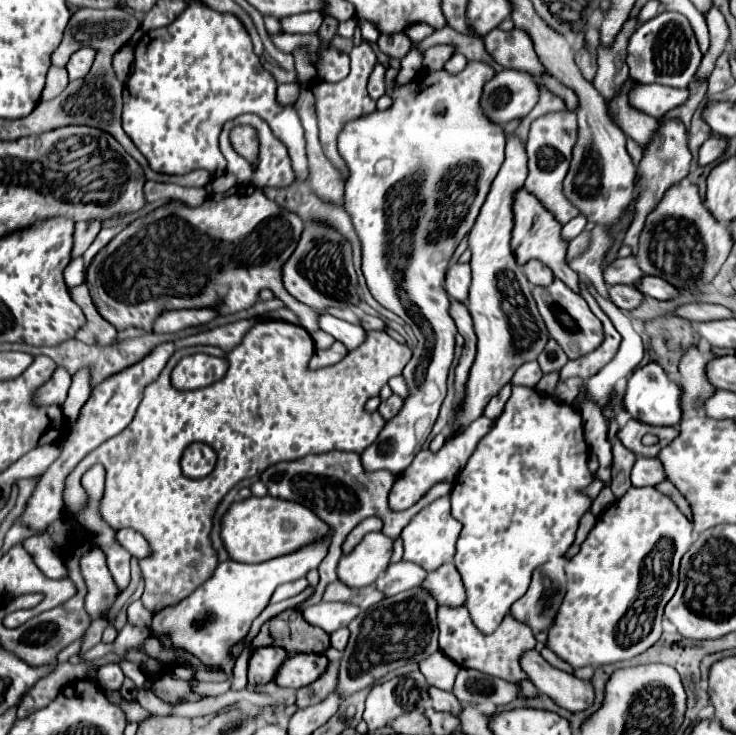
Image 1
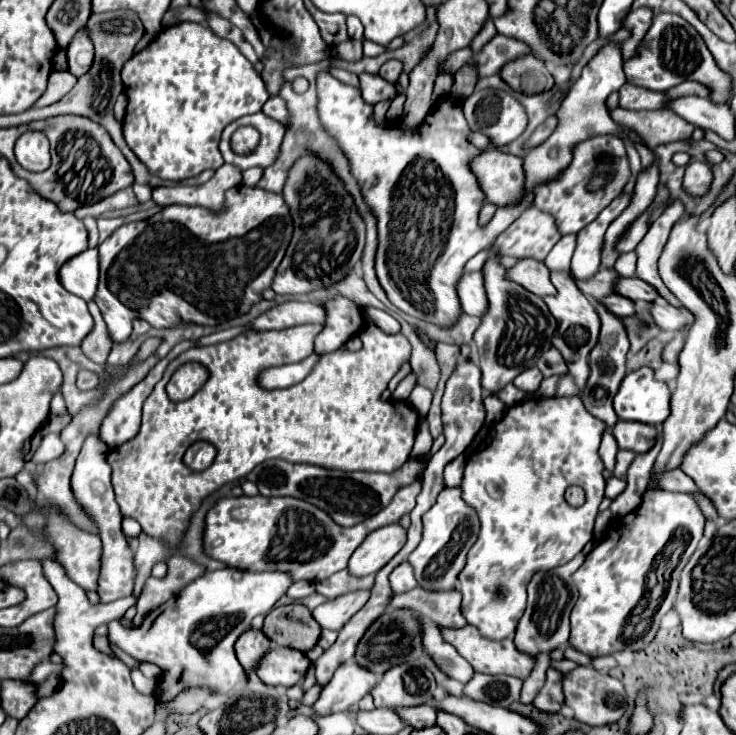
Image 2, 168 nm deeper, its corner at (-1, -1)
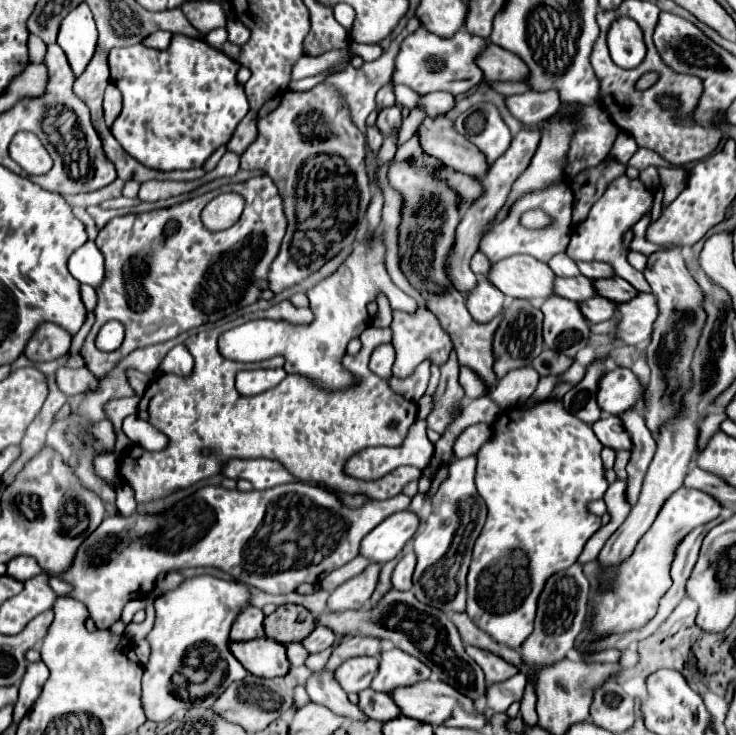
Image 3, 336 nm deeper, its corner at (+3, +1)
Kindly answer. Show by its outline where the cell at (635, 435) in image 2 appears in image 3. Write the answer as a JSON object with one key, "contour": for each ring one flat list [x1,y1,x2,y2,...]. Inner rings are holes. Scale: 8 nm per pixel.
{"contour":[[616,416,598,420,594,424,594,432,596,432,598,440,612,450,632,450,632,438,630,438,628,430,624,428,624,424,620,422,620,418,616,418]]}

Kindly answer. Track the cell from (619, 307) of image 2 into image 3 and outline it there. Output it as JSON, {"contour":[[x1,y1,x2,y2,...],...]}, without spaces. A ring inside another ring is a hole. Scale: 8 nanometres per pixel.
{"contour":[[594,296,592,300,586,300,584,304,580,304,580,310,584,312,584,316,592,322,592,324,598,324,598,322,604,322,604,320,610,320,616,310,618,310,618,304,604,298,604,296]]}

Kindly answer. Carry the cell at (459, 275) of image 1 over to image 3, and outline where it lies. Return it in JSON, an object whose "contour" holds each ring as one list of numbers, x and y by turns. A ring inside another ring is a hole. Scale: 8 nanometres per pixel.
{"contour":[[480,276,478,284,466,294,466,308,476,322,488,322,500,314,504,294,486,278]]}

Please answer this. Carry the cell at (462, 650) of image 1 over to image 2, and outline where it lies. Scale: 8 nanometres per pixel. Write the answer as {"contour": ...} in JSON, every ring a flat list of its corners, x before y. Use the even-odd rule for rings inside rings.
{"contour":[[464,626,464,628,456,628,456,630,442,630,442,636,446,642,452,642,452,646,458,650,460,656,464,656,476,672,482,674,508,674,508,676,516,676,520,680,528,678,536,660,528,658,526,654,520,654,516,650,516,644,512,638,506,640,490,640,484,638,474,626]]}

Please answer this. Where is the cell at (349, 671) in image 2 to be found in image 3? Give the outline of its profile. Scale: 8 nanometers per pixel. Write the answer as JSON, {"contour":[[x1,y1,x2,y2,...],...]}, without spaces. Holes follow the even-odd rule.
{"contour":[[358,656,358,658,348,658,334,674,336,682,342,686,346,694,358,694,366,690,372,682,372,678,378,672,378,660,372,656]]}

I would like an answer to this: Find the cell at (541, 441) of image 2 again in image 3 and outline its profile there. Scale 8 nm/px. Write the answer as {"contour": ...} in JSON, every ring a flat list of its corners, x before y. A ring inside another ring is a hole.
{"contour":[[544,400,532,408,512,406,500,412,492,424,492,438,486,442,476,458,476,488,488,506,488,518,482,534,478,536,468,570,468,604,466,614,472,622,490,634,498,644,520,648,524,636,532,632,536,614,536,596,544,580,552,572,572,566,588,538,600,528,600,516,588,512,588,502,602,498,608,488,606,470,600,460,602,444,592,426,572,416,562,400]]}

